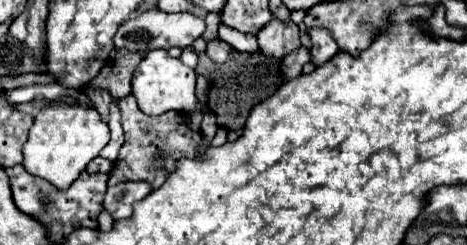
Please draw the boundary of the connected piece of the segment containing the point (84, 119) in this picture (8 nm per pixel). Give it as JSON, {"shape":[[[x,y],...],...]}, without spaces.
{"shape":[[[46,106],[34,118],[34,126],[30,128],[30,136],[24,144],[24,162],[22,166],[60,190],[66,190],[78,174],[92,162],[100,150],[108,144],[110,132],[108,126],[102,122],[100,114],[94,108],[86,106]]]}

